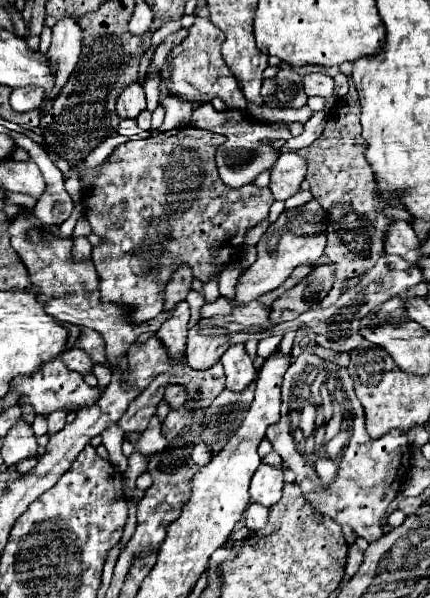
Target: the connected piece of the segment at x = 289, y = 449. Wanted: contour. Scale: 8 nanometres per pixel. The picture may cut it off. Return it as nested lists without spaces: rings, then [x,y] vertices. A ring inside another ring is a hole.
[[[353,401],[353,413],[355,413],[355,435],[343,447],[343,457],[339,463],[337,477],[329,485],[323,485],[315,469],[303,461],[303,455],[297,451],[295,439],[293,439],[291,427],[287,427],[287,421],[279,421],[277,425],[271,425],[267,429],[267,439],[273,443],[273,451],[277,451],[281,459],[289,465],[289,469],[297,475],[295,483],[301,487],[303,497],[305,499],[309,497],[313,507],[323,517],[329,517],[339,525],[349,525],[357,537],[375,541],[383,535],[383,527],[389,517],[387,509],[401,489],[403,475],[409,475],[409,469],[411,469],[409,441],[405,431],[399,431],[399,429],[389,431],[385,437],[371,439],[365,431],[363,407],[359,401]]]

